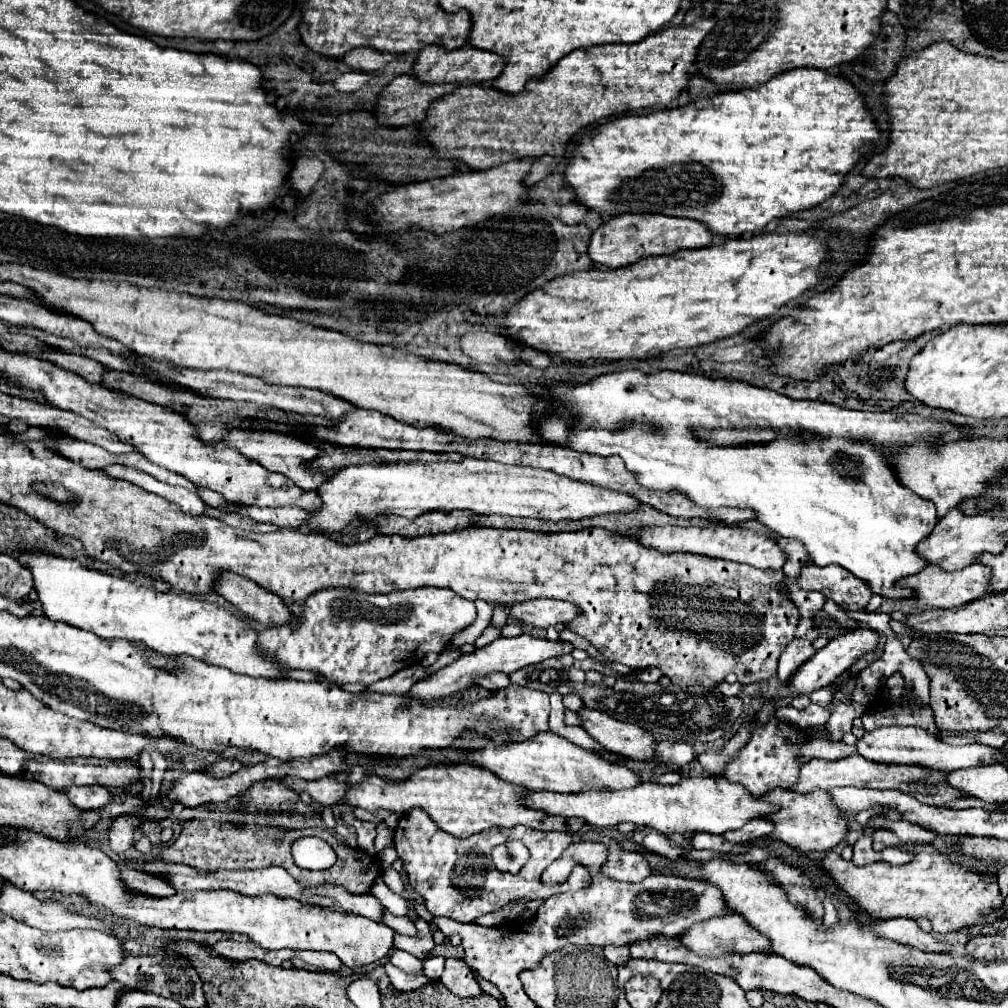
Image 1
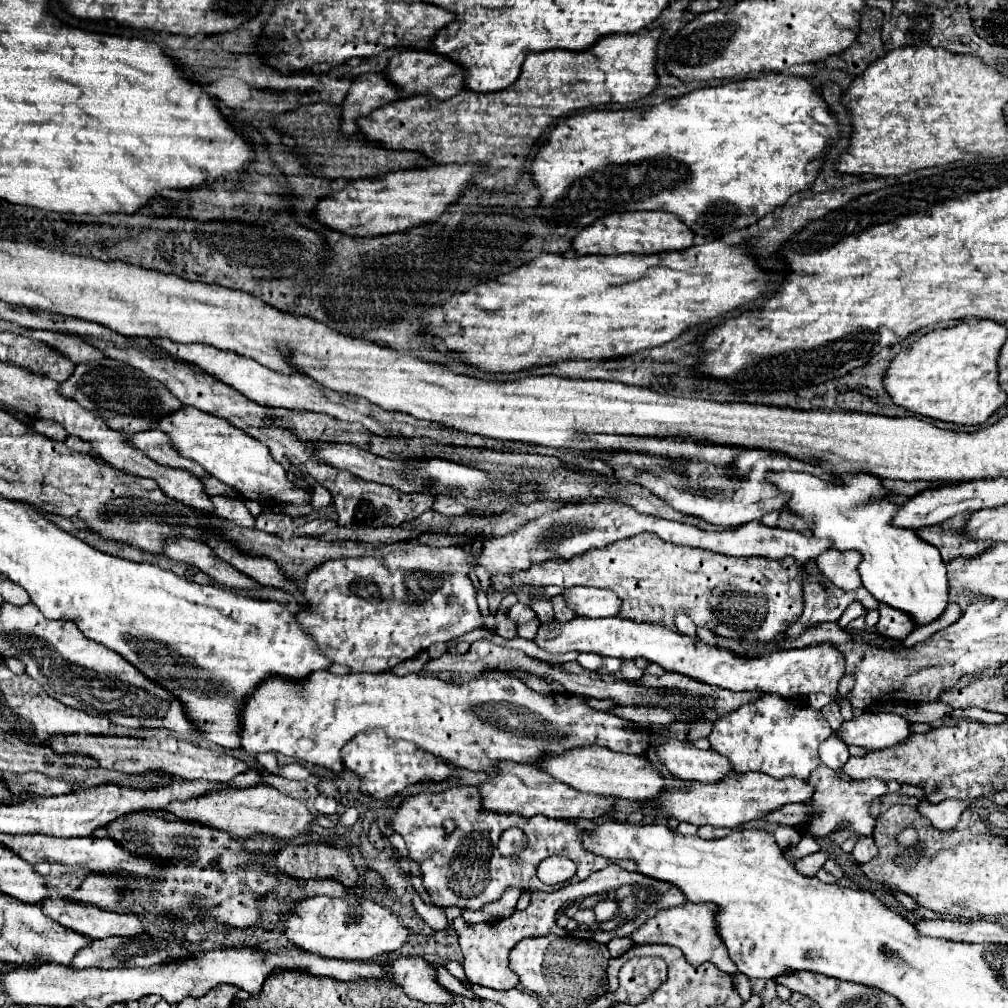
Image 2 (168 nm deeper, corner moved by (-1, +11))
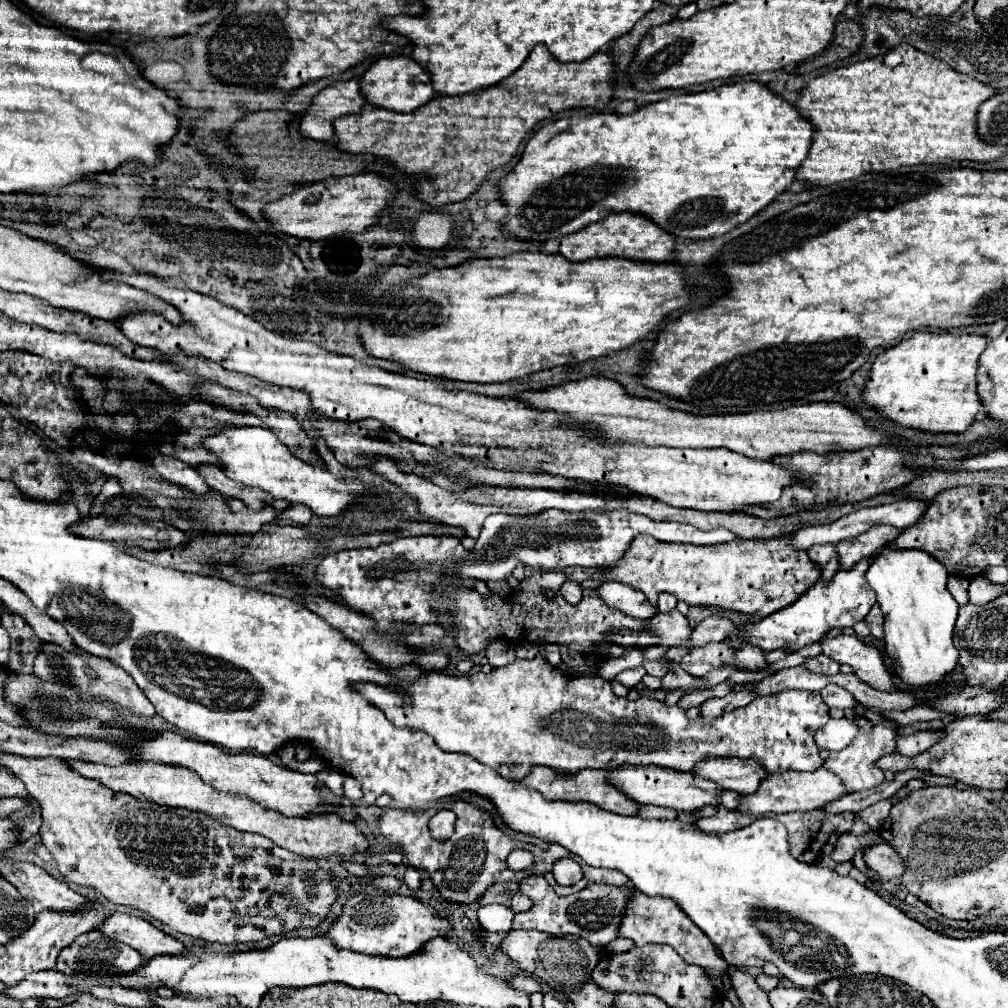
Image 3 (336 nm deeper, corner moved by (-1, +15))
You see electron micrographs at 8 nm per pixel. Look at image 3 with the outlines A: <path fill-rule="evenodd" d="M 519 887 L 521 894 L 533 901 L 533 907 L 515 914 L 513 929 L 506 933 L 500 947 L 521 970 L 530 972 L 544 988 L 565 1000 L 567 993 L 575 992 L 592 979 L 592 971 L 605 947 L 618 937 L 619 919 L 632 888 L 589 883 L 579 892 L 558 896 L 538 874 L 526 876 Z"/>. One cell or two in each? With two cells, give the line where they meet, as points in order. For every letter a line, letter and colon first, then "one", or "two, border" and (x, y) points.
A: two, border (513, 929), (537, 929), (555, 935), (577, 935), (603, 950)

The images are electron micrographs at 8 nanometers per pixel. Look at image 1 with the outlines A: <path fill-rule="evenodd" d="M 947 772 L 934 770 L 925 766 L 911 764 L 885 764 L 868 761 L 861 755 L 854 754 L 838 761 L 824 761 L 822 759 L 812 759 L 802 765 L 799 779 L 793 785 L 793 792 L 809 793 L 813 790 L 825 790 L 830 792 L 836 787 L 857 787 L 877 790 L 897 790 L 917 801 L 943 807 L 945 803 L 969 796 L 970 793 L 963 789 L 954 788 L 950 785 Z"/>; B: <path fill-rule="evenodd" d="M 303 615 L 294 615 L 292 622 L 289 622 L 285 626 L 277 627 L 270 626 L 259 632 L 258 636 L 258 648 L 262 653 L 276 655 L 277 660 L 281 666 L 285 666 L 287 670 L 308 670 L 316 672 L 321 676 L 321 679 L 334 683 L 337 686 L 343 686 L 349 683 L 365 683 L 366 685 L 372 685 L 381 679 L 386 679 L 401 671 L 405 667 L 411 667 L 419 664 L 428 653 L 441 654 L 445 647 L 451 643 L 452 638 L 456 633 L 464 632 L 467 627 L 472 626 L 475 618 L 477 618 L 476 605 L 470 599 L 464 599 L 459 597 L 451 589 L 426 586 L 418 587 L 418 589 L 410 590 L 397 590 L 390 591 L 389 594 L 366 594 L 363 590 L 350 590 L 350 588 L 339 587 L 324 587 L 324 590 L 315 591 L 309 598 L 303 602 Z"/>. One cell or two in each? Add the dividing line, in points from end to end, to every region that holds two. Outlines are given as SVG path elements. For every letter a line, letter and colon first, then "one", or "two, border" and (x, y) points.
A: one
B: one

